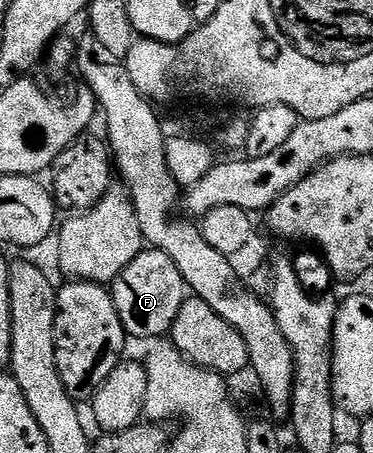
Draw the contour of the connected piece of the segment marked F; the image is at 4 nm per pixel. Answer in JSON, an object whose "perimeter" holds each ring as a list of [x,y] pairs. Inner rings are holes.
{"perimeter":[[[145,247],[135,259],[131,259],[131,263],[127,263],[127,267],[123,267],[123,271],[119,271],[111,283],[111,292],[115,311],[119,311],[126,334],[130,338],[142,337],[145,343],[149,343],[168,334],[179,307],[185,302],[187,286],[183,275],[179,275],[179,267],[175,267],[175,259],[163,255],[163,251]]]}

